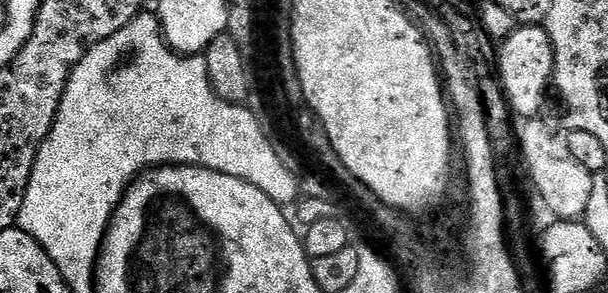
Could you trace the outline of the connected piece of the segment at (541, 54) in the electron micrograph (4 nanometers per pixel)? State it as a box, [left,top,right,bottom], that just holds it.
[497,24,555,120]

